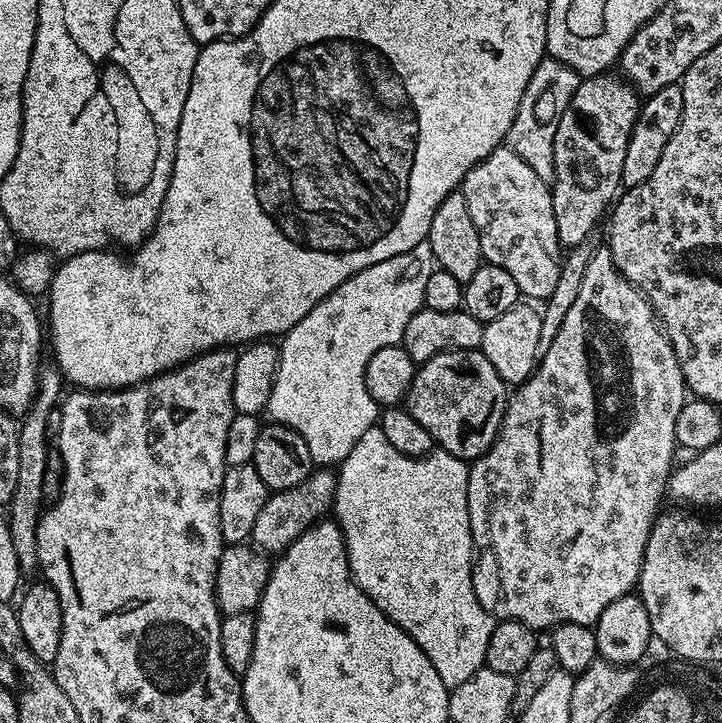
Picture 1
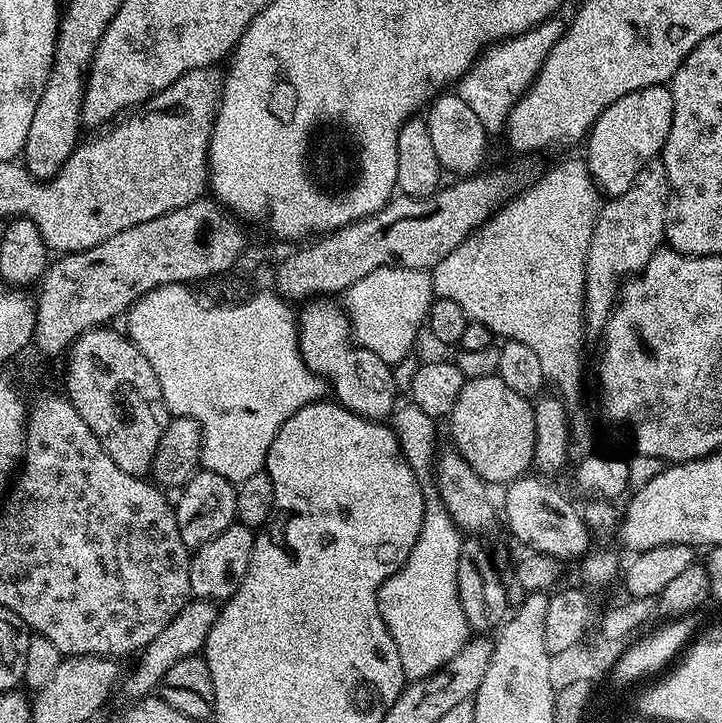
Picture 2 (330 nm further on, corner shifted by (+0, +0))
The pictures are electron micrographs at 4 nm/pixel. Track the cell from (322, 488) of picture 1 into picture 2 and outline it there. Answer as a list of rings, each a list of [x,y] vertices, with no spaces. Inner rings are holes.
[[[199,598],[189,599],[182,610],[178,610],[178,614],[174,618],[174,622],[170,622],[170,626],[166,626],[166,630],[162,630],[162,634],[158,634],[158,638],[154,638],[154,642],[150,642],[139,653],[136,665],[132,668],[132,673],[125,675],[122,680],[122,692],[128,698],[141,698],[153,695],[159,689],[162,678],[166,674],[166,670],[170,670],[170,666],[175,666],[177,662],[182,662],[182,658],[190,658],[197,655],[203,649],[206,638],[210,634],[210,630],[216,621],[218,608],[211,600],[201,600]]]

